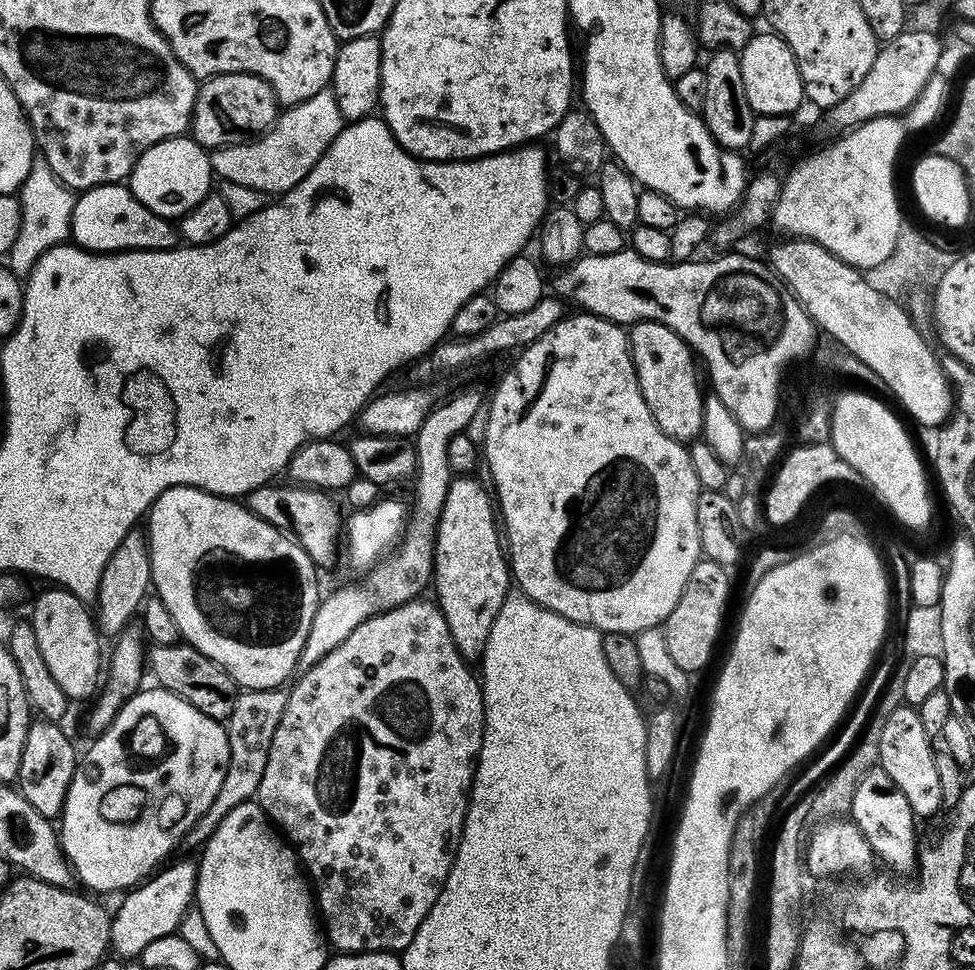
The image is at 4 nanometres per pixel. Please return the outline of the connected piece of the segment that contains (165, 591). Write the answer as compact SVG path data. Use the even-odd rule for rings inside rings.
M185 484L166 489L148 509L147 520L146 539L152 567L152 588L155 595L160 596L162 602L166 602L166 610L170 618L174 618L181 637L199 652L206 654L206 658L222 666L222 670L226 670L226 674L230 674L230 678L241 689L281 687L285 683L283 680L292 671L293 673L297 671L302 646L306 642L306 634L310 634L310 622L314 622L314 610L322 599L320 584L316 581L318 565L312 561L310 554L306 554L304 547L283 528L275 528L270 522L258 518L243 503L227 496L216 496L212 492L204 492L201 488L187 488Z

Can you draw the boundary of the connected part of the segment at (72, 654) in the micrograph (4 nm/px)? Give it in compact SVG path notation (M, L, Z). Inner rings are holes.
M60 586L47 588L49 589L40 593L34 602L30 623L50 674L70 700L80 700L95 690L98 672L100 668L102 670L98 640L100 636L95 627L95 619L85 601L68 589Z

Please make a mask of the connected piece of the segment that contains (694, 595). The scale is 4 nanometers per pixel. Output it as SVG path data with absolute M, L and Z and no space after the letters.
M701 558L694 566L694 574L690 574L690 582L686 582L686 590L682 590L682 598L678 598L678 606L674 606L664 620L662 627L667 650L674 658L674 663L682 666L684 672L700 672L712 660L712 651L720 640L724 615L728 612L728 595L732 592L728 572L725 565Z

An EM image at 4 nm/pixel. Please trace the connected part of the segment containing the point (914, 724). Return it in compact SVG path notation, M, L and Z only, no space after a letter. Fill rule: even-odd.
M902 706L886 718L886 726L882 726L879 767L894 778L894 786L898 786L906 802L910 802L913 816L932 816L939 808L945 807L942 786L938 783L938 770L934 767L932 739L926 734L926 726L922 726L922 718L915 707Z

